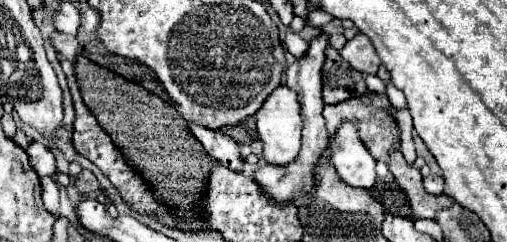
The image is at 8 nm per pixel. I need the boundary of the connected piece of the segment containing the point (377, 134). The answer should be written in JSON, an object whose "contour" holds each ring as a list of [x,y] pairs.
{"contour":[[[366,93],[362,97],[354,97],[354,101],[344,101],[344,103],[338,103],[338,105],[324,105],[324,111],[322,111],[330,139],[334,139],[342,121],[350,121],[350,123],[356,125],[360,141],[374,155],[374,159],[384,161],[384,163],[388,163],[390,149],[400,145],[400,131],[398,131],[398,125],[394,121],[394,113],[396,113],[396,109],[392,109],[388,97],[378,95],[378,93]]]}

